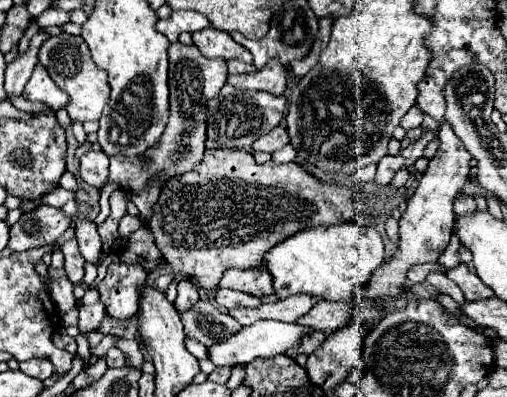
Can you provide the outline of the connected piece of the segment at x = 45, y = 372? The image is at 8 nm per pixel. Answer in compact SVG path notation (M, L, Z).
M30 359L30 361L22 361L20 363L20 371L24 375L40 379L40 381L48 379L52 375L52 369L54 367L50 367L50 361L46 361L46 359Z

